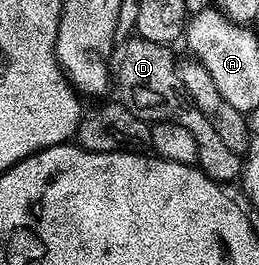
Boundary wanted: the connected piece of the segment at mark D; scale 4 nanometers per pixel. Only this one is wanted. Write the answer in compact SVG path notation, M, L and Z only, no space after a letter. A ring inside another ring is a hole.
M137 35L131 37L123 46L118 46L119 62L113 65L113 89L119 92L118 100L124 107L134 113L144 123L172 121L190 131L195 137L199 159L198 168L213 181L234 182L240 176L241 161L231 150L220 143L219 136L208 125L203 114L194 107L189 107L188 98L179 82L179 70L176 58L171 58L171 49L165 45L149 43Z

